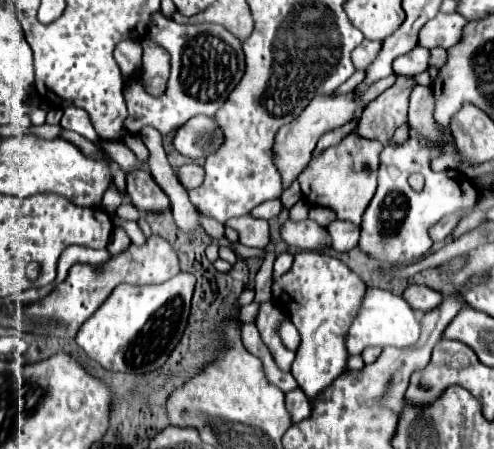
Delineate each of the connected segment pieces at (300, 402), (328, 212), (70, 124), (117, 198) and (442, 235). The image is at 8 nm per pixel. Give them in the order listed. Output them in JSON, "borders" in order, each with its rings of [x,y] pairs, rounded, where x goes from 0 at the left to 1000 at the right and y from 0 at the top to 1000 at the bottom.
{"borders":[[[[591,866],[579,875],[579,906],[591,920],[591,942],[628,929],[628,893],[611,866]]],[[[632,461],[628,465],[628,488],[640,492],[644,501],[652,501],[652,506],[664,506],[680,488],[680,474],[664,461]]],[[[134,238],[121,278],[126,278],[130,287],[154,292],[158,301],[174,305],[174,310],[186,314],[186,318],[198,318],[198,314],[202,314],[202,305],[194,301],[194,292],[190,292],[190,283],[186,283],[186,269],[182,269],[182,261],[178,261],[178,252],[174,252],[170,243]]],[[[223,416],[215,430],[211,430],[211,448],[206,448],[206,461],[223,474],[223,479],[231,479],[231,470],[251,452],[251,443],[255,439],[247,439],[231,416]]],[[[899,483],[895,492],[887,492],[883,501],[874,501],[870,506],[870,532],[879,537],[879,541],[891,541],[891,537],[899,537],[911,519],[915,519],[915,510],[923,506],[923,497],[927,497],[927,483]]]]}

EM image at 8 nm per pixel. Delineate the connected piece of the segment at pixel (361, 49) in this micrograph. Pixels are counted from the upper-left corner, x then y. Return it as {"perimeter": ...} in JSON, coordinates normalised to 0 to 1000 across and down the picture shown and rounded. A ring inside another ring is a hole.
{"perimeter":[[[737,87],[717,114],[713,114],[713,136],[721,154],[745,154],[745,145],[765,127],[773,109],[773,91],[745,91]]]}

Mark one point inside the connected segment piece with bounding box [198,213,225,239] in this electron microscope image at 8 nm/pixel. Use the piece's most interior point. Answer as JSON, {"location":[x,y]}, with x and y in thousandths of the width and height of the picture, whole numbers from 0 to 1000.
{"location":[437,512]}

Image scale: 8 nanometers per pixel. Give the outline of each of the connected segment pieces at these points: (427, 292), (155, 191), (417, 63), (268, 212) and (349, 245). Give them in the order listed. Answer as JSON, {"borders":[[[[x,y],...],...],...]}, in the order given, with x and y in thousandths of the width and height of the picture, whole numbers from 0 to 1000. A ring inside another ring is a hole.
{"borders":[[[[830,635],[818,648],[818,661],[822,661],[822,670],[830,670],[830,684],[838,693],[854,693],[854,697],[883,688],[895,675],[895,657],[858,635]]],[[[296,376],[263,385],[255,408],[255,430],[283,474],[332,474],[344,465],[340,439],[320,421],[320,412],[312,412],[312,399]]],[[[846,100],[830,118],[806,127],[798,136],[798,163],[838,171],[838,167],[858,163],[866,154],[866,145],[870,145],[870,109]]],[[[547,443],[547,448],[534,448],[530,457],[522,457],[522,465],[514,465],[510,483],[522,483],[522,488],[551,488],[551,483],[563,483],[567,470],[575,465],[571,448],[567,443]]],[[[676,492],[664,514],[672,514],[672,546],[680,559],[709,559],[725,546],[729,506],[713,492]]]]}

